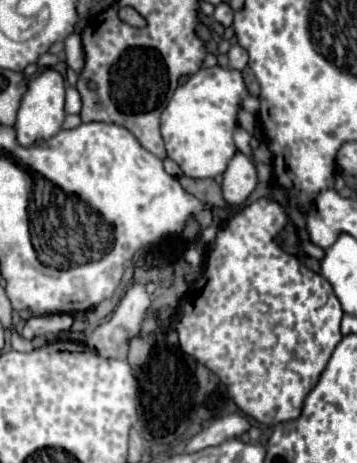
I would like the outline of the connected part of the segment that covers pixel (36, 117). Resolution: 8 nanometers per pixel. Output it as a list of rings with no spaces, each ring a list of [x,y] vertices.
[[[46,68],[36,78],[30,80],[28,90],[22,98],[18,118],[16,118],[18,142],[24,148],[30,148],[30,146],[38,144],[40,140],[48,140],[48,138],[56,136],[62,130],[64,118],[66,118],[66,112],[64,112],[64,76],[58,74],[56,70]]]

